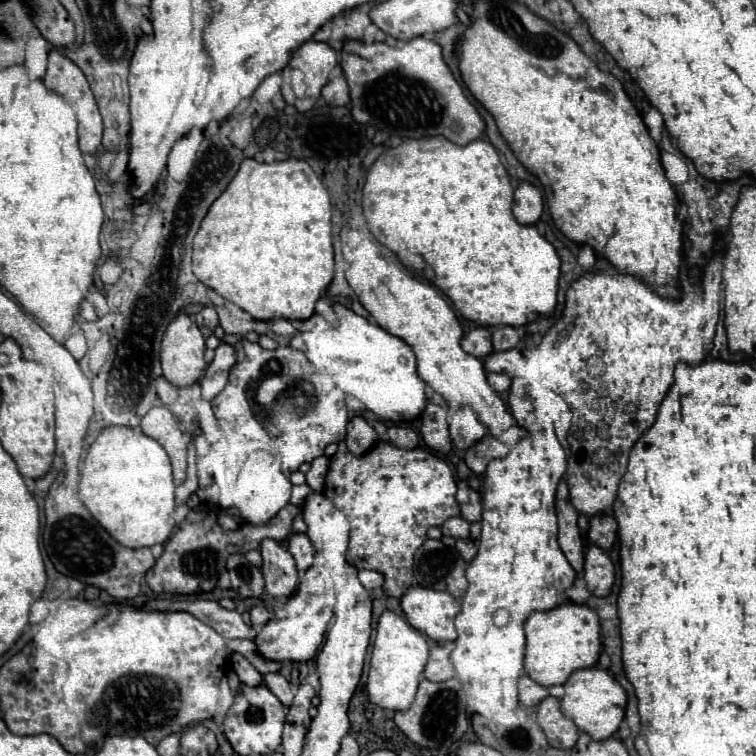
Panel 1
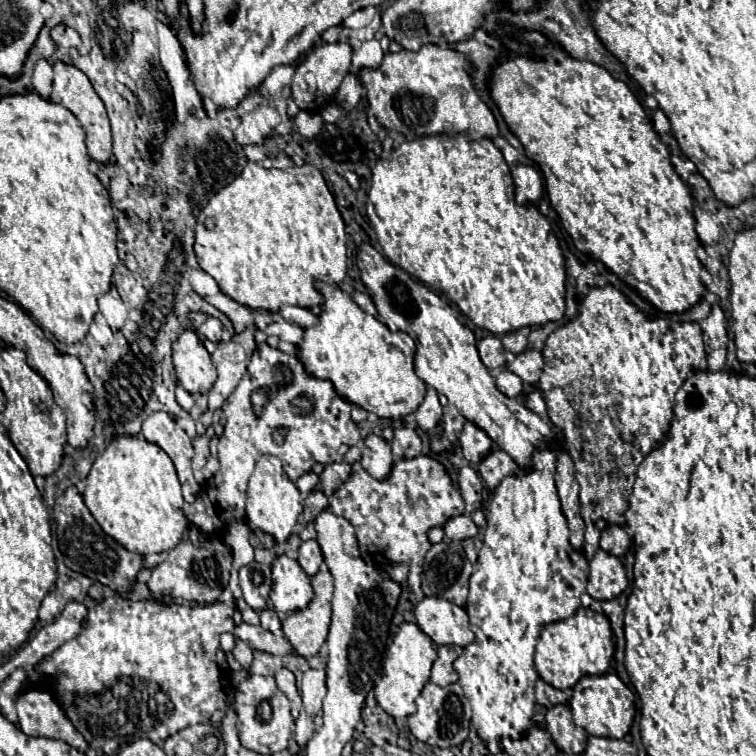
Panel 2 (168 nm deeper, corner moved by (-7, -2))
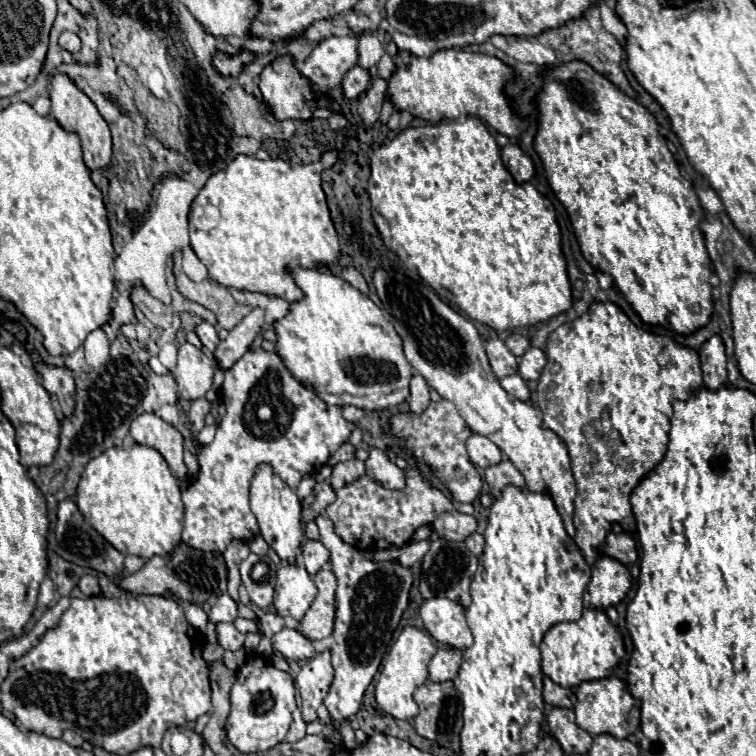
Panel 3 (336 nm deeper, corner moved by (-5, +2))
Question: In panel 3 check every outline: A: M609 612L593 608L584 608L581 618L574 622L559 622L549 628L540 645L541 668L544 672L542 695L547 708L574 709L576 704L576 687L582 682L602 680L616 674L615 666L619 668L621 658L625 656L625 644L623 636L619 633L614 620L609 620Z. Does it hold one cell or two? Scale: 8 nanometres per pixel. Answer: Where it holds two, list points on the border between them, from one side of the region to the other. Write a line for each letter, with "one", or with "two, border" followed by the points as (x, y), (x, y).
A: two, border (545, 676), (548, 676), (564, 687), (571, 687), (574, 690)

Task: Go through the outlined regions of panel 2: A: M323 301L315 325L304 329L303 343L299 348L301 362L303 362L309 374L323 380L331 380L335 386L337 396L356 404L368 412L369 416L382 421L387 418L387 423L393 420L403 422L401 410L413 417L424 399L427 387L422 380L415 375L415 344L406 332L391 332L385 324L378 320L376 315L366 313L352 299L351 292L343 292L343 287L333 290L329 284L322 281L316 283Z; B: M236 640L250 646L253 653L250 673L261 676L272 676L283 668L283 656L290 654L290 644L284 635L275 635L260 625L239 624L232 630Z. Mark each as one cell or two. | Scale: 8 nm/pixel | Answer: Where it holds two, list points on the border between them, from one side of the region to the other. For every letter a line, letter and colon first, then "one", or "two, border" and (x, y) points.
A: one
B: two, border (254, 651), (266, 651), (282, 656)

